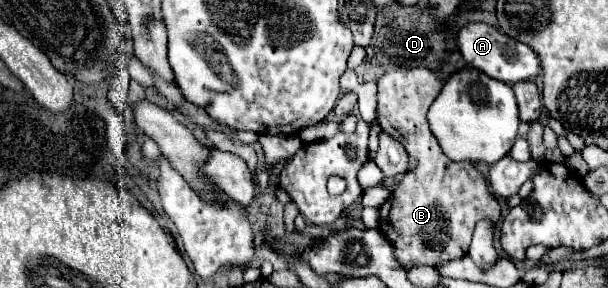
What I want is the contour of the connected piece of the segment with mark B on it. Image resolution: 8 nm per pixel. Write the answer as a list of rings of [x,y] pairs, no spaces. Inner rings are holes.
[[[410,68],[410,70],[392,70],[388,74],[382,74],[378,80],[378,124],[380,128],[390,134],[394,140],[398,140],[410,156],[418,160],[418,166],[402,176],[402,180],[394,186],[392,198],[384,204],[386,206],[386,222],[384,222],[384,206],[380,208],[380,230],[388,236],[388,240],[396,248],[396,258],[402,266],[410,268],[414,262],[428,264],[428,266],[440,266],[446,260],[460,258],[468,252],[472,232],[478,220],[490,218],[496,222],[500,218],[500,202],[498,198],[488,190],[484,174],[480,174],[472,162],[456,162],[450,160],[444,150],[440,150],[440,144],[436,142],[436,136],[432,134],[428,126],[428,108],[434,102],[436,94],[442,88],[442,82],[436,78],[434,72],[426,68]]]

